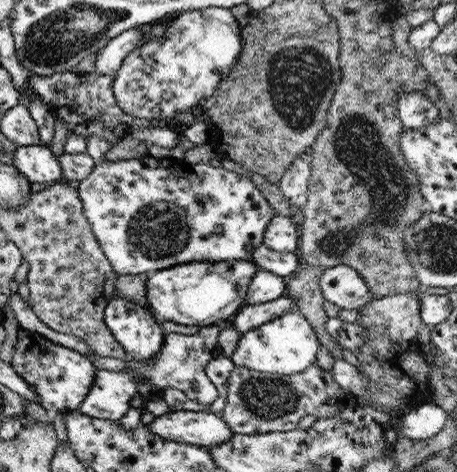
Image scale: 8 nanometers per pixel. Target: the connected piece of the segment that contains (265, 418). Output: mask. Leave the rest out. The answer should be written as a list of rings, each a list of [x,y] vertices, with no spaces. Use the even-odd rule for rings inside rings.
[[[314,364],[303,372],[285,376],[234,366],[226,380],[226,401],[219,413],[233,434],[287,432],[297,428],[301,416],[311,414],[317,420],[330,417],[343,407],[353,407],[354,398],[332,379],[329,371],[323,371]]]

